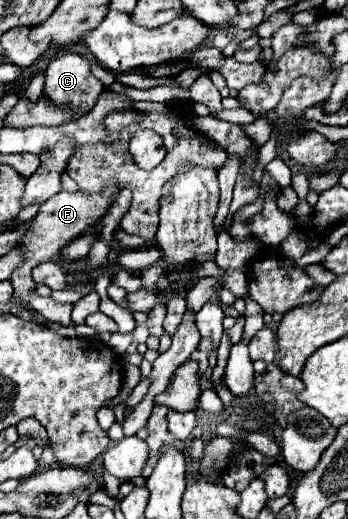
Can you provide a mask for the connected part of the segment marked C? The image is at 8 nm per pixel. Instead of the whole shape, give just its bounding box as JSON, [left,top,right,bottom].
[43,51,103,117]

